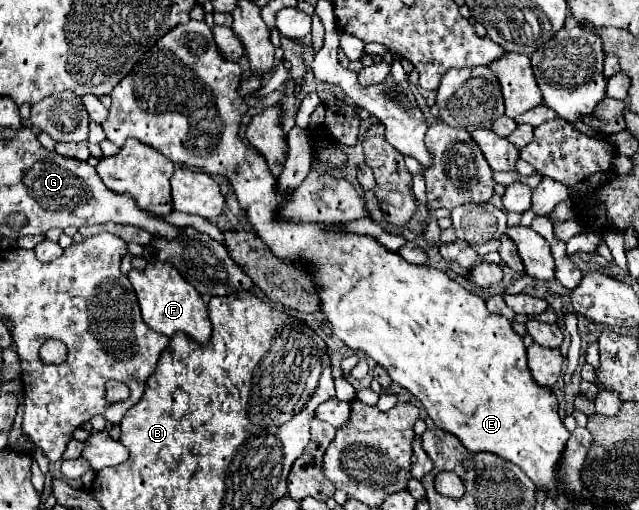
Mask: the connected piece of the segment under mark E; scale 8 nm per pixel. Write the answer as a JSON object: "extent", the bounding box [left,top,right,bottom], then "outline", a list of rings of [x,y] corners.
{"extent":[102,20,568,494],"outline":[[[190,20],[188,24],[178,24],[174,26],[170,32],[166,32],[132,68],[132,72],[128,76],[124,76],[120,80],[120,84],[114,86],[114,90],[110,92],[110,98],[112,98],[112,106],[110,106],[110,112],[108,112],[108,118],[102,122],[102,128],[106,132],[106,138],[110,142],[114,142],[116,146],[124,146],[124,142],[128,138],[136,138],[144,144],[148,144],[150,148],[158,150],[160,154],[164,154],[168,160],[176,162],[176,164],[184,164],[186,168],[196,168],[196,170],[202,170],[206,174],[220,174],[224,178],[230,180],[232,188],[234,188],[234,194],[238,198],[238,204],[240,208],[246,212],[246,218],[248,218],[248,224],[250,228],[256,232],[256,236],[272,250],[272,254],[276,254],[276,258],[280,260],[300,260],[300,262],[306,262],[308,268],[310,268],[310,276],[318,288],[318,296],[320,296],[320,310],[324,312],[324,316],[328,318],[334,334],[350,348],[350,350],[356,350],[356,352],[362,352],[366,354],[368,358],[372,358],[376,364],[380,364],[388,374],[390,378],[406,388],[410,394],[414,394],[420,404],[426,408],[428,416],[434,420],[434,424],[454,436],[460,438],[460,442],[470,450],[470,452],[492,452],[504,460],[510,460],[512,464],[520,466],[528,478],[542,488],[542,492],[546,494],[556,494],[556,488],[554,488],[554,468],[558,466],[560,462],[560,452],[564,450],[564,442],[568,440],[568,430],[564,428],[560,416],[558,416],[558,400],[556,396],[552,394],[552,390],[544,390],[544,386],[536,386],[536,382],[532,382],[532,374],[528,374],[528,364],[526,364],[526,348],[522,344],[522,336],[518,336],[514,330],[512,330],[512,324],[504,318],[504,316],[498,316],[498,314],[492,314],[488,312],[486,308],[486,302],[482,296],[478,294],[472,294],[468,292],[464,286],[460,286],[456,280],[448,278],[448,274],[444,270],[436,270],[436,268],[430,268],[430,266],[416,266],[416,264],[408,264],[400,254],[396,252],[390,252],[386,250],[376,238],[372,236],[362,236],[362,234],[350,234],[350,232],[344,232],[340,224],[320,224],[320,222],[290,222],[290,220],[280,220],[276,218],[278,216],[278,208],[280,204],[290,196],[288,192],[280,192],[276,186],[278,186],[278,180],[272,176],[268,164],[266,164],[266,158],[262,154],[258,154],[252,146],[246,146],[244,140],[240,138],[240,122],[242,122],[242,116],[248,112],[248,102],[238,94],[238,86],[240,86],[240,80],[242,80],[242,70],[240,70],[240,64],[238,62],[232,62],[232,60],[226,60],[220,56],[218,52],[218,46],[214,42],[214,36],[212,36],[212,30],[208,28],[206,22],[196,22],[196,20]]]}

